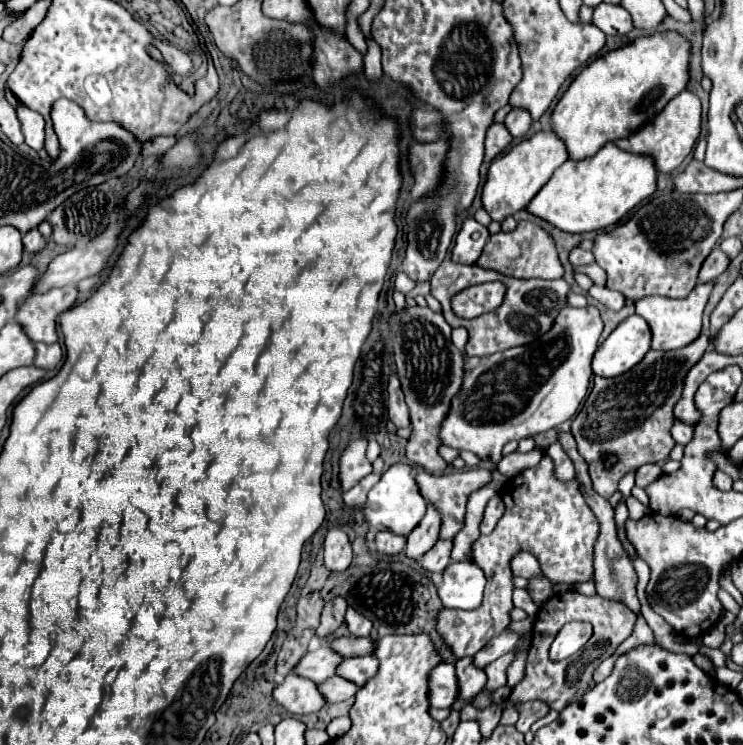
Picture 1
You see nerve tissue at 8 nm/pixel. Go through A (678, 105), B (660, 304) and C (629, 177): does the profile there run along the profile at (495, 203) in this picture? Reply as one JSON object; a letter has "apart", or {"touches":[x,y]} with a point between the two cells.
{"A":"apart","B":"apart","C":{"touches":[547,182]}}

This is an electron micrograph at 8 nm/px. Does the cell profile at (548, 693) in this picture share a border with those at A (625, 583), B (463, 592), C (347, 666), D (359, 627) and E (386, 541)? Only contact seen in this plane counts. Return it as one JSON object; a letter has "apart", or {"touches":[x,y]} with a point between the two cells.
{"A":{"touches":[617,601]},"B":"apart","C":"apart","D":"apart","E":"apart"}

